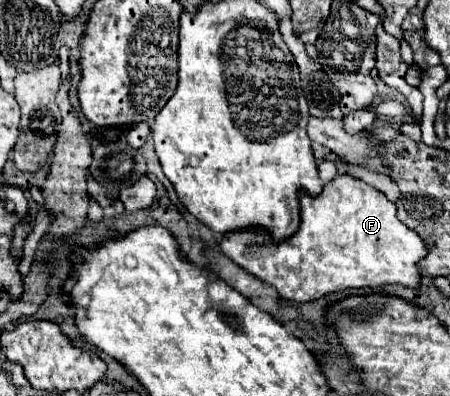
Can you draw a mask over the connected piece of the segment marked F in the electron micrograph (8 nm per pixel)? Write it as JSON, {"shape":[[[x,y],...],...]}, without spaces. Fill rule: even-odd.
{"shape":[[[347,174],[337,176],[317,198],[301,194],[301,230],[289,240],[275,244],[267,232],[245,230],[227,234],[221,246],[235,264],[277,288],[281,298],[291,302],[313,302],[327,294],[337,294],[351,288],[379,288],[383,284],[401,284],[419,290],[421,272],[417,264],[427,256],[427,248],[419,234],[399,222],[395,204],[389,202],[379,190]]]}

